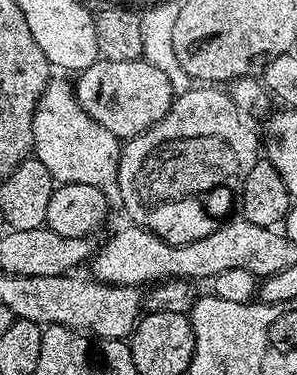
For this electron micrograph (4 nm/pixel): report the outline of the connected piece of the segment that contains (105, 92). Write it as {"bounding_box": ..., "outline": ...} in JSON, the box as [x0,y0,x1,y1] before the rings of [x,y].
{"bounding_box":[77,57,176,141],"outline":[[[142,57],[124,61],[99,58],[97,63],[81,71],[77,79],[78,103],[119,141],[135,139],[160,122],[169,113],[176,98],[164,73]]]}

